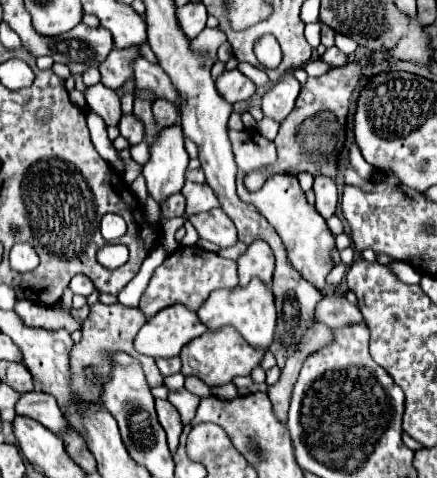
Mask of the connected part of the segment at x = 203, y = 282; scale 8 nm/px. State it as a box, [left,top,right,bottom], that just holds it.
[138,246,238,318]

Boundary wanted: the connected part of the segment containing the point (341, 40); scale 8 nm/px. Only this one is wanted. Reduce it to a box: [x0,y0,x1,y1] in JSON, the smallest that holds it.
[336,34,358,56]

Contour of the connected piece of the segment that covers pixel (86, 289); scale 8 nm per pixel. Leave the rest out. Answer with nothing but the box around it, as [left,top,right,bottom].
[70,274,94,296]

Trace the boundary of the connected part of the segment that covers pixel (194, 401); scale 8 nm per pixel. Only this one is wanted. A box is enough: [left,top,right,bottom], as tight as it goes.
[168,390,200,424]

